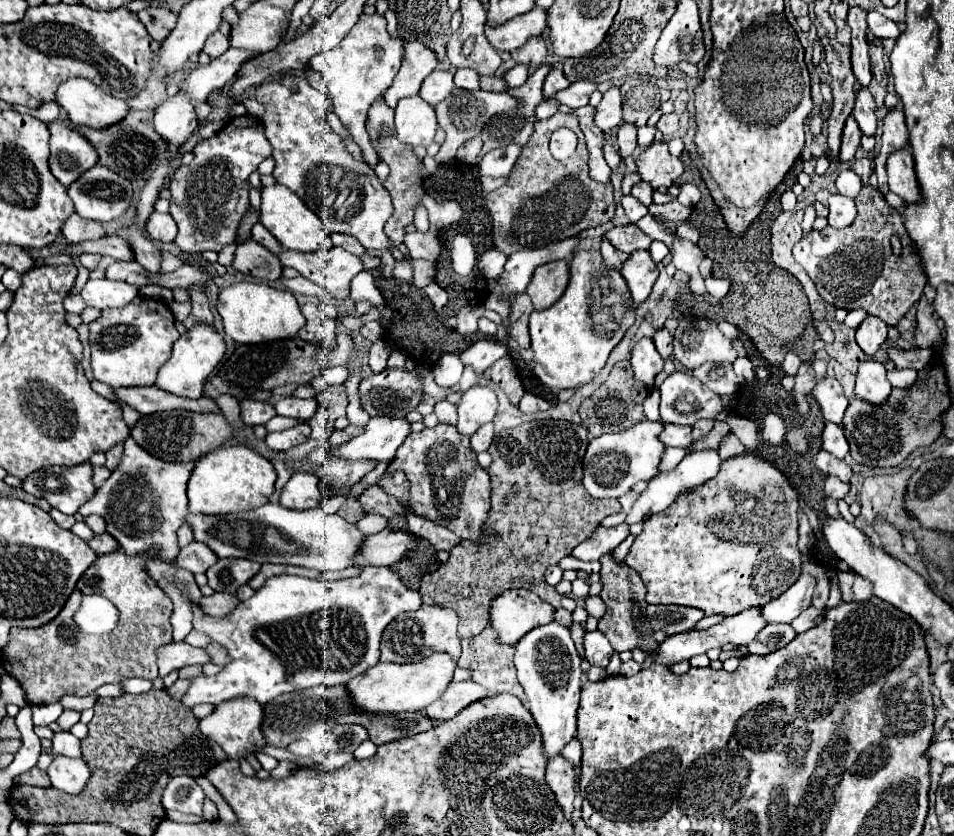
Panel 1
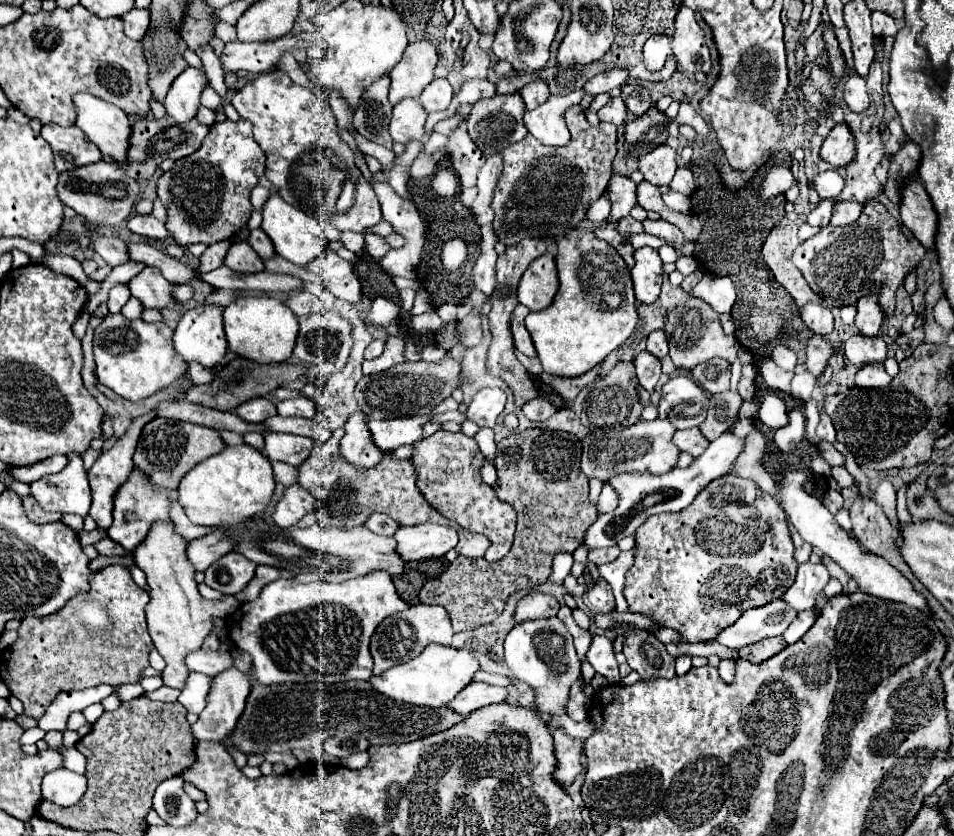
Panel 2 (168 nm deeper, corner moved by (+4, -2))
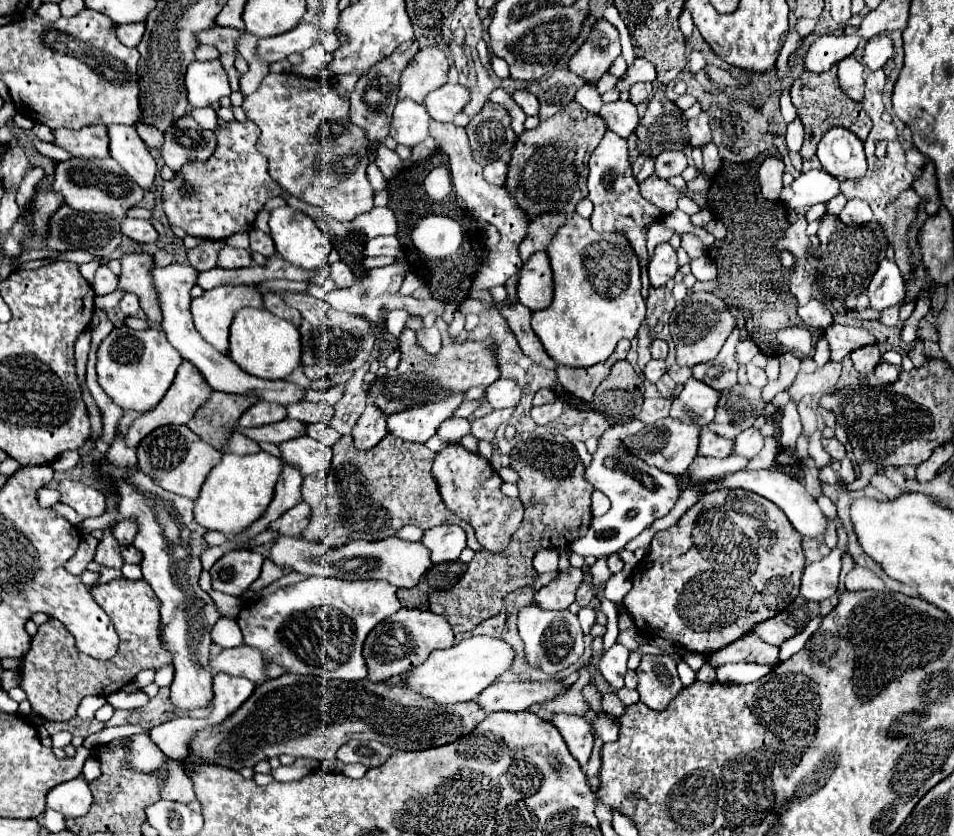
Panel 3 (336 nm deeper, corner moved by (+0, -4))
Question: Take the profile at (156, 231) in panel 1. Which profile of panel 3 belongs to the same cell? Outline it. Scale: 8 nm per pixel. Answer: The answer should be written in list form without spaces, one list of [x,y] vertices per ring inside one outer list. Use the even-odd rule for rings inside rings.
[[[125,217],[121,221],[121,231],[123,231],[123,235],[127,235],[129,239],[139,241],[139,243],[153,243],[153,241],[159,239],[155,227],[147,219],[129,219],[129,217]]]

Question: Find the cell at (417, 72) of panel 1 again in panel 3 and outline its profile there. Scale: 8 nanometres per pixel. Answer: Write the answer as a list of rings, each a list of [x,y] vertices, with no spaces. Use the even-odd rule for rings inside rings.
[[[437,47],[421,49],[401,75],[399,99],[413,99],[417,103],[423,103],[427,93],[447,83],[447,73],[449,61],[445,51]]]

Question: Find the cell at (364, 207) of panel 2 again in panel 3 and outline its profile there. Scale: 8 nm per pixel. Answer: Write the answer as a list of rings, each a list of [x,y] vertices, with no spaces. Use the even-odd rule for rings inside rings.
[[[269,73],[255,93],[245,95],[241,107],[247,113],[247,119],[251,119],[261,129],[257,151],[267,157],[269,175],[281,185],[285,193],[321,207],[329,217],[343,223],[349,223],[357,215],[373,209],[373,189],[365,173],[369,165],[369,139],[361,127],[351,123],[347,97],[339,95],[331,83],[305,77],[301,79],[301,75],[293,73]],[[335,167],[343,167],[347,173],[337,175]]]

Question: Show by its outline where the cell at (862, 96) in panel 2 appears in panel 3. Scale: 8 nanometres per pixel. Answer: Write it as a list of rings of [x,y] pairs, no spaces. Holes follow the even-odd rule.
[[[845,57],[841,63],[837,63],[837,79],[841,89],[855,101],[863,99],[865,93],[865,81],[863,81],[863,65],[855,57]]]

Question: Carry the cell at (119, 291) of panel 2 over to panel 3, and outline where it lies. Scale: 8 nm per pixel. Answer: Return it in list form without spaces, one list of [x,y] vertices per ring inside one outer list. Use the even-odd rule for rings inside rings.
[[[125,293],[125,297],[121,299],[119,307],[121,307],[121,311],[123,311],[125,315],[135,315],[135,313],[139,311],[139,299],[137,299],[137,295]]]

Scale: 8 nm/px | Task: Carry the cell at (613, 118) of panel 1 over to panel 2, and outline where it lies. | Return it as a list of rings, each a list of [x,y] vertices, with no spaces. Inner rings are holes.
[[[611,97],[607,101],[607,105],[603,105],[599,111],[597,111],[599,119],[605,121],[605,123],[613,123],[613,125],[621,125],[627,121],[627,109],[625,109],[625,103],[621,97]]]

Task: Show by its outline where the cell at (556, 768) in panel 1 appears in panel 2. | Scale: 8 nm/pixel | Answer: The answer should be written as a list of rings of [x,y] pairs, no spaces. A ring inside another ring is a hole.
[[[559,729],[553,731],[553,737],[555,737],[555,757],[557,757],[553,779],[557,781],[557,785],[561,785],[567,791],[571,787],[575,775],[583,769],[583,765],[581,765],[583,743],[579,739],[567,737]]]

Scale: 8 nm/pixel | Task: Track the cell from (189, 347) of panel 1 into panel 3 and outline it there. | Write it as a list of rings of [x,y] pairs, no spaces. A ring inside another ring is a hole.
[[[225,285],[225,287],[215,287],[205,291],[201,297],[191,301],[191,315],[195,329],[201,333],[201,337],[211,343],[217,351],[225,353],[229,349],[229,327],[235,317],[235,313],[243,307],[259,307],[265,309],[263,305],[263,295],[259,293],[257,285]]]

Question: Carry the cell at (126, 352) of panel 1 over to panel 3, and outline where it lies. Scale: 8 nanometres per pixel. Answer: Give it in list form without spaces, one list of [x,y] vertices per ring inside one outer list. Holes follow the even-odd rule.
[[[123,325],[119,329],[113,329],[99,345],[97,379],[103,391],[121,409],[147,413],[163,399],[163,395],[171,387],[179,363],[181,363],[179,351],[171,347],[161,329],[129,331]]]

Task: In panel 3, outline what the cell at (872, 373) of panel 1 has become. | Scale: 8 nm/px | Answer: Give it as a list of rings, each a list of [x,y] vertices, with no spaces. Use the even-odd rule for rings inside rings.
[[[881,361],[877,367],[875,367],[875,377],[879,379],[879,381],[883,381],[883,383],[895,383],[897,381],[897,377],[899,377],[899,369],[895,367],[895,365],[891,365],[891,363],[885,363],[885,361]]]

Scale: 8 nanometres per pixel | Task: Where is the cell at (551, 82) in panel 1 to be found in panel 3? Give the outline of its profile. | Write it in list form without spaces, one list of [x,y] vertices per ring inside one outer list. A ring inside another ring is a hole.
[[[519,89],[519,91],[513,93],[513,99],[515,99],[515,103],[525,111],[525,115],[537,115],[537,111],[539,111],[539,101],[537,101],[537,97],[535,97],[533,93],[529,93],[529,91],[525,91],[525,89]]]

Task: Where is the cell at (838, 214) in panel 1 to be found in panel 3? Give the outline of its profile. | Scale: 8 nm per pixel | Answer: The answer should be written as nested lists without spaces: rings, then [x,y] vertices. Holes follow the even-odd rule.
[[[851,199],[851,201],[847,201],[845,209],[839,213],[839,219],[843,223],[847,223],[847,225],[853,225],[853,223],[861,225],[861,223],[873,221],[873,213],[871,213],[871,209],[869,209],[869,205],[865,201]]]

